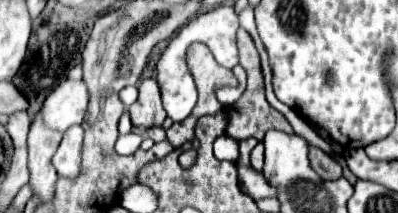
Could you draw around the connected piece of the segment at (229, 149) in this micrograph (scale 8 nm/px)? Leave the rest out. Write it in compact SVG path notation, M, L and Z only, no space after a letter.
M222 134L220 138L216 138L214 142L214 156L218 160L238 160L238 142L234 138L228 138L226 134Z

